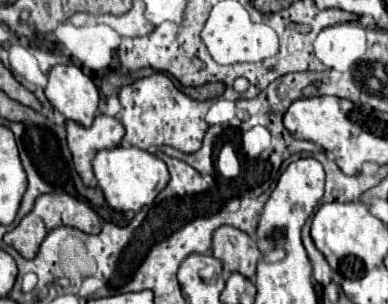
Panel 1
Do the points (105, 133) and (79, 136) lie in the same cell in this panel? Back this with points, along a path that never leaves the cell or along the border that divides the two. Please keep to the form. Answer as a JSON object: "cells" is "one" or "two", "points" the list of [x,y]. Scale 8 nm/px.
{"cells":"one","points":[[104,140]]}

